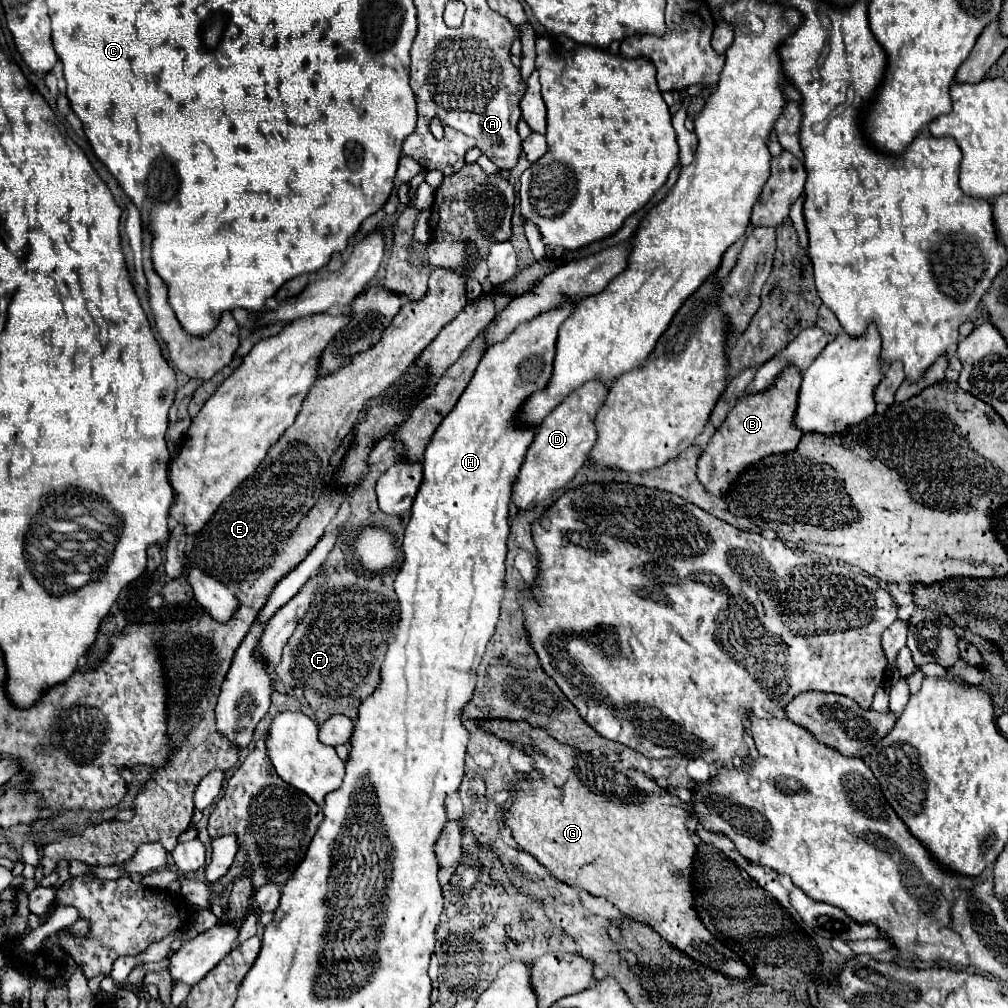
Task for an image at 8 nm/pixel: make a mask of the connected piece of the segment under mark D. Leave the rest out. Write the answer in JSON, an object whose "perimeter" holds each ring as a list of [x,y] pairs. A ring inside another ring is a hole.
{"perimeter":[[[600,380],[586,382],[580,386],[580,390],[568,394],[568,398],[564,398],[564,402],[560,402],[560,406],[556,406],[556,410],[552,410],[552,414],[548,414],[548,418],[544,418],[544,422],[536,428],[536,438],[514,482],[512,504],[516,508],[530,508],[532,504],[550,498],[556,488],[564,488],[566,482],[570,482],[574,474],[586,464],[590,450],[598,438],[594,418],[604,406],[608,390],[610,386]]]}

